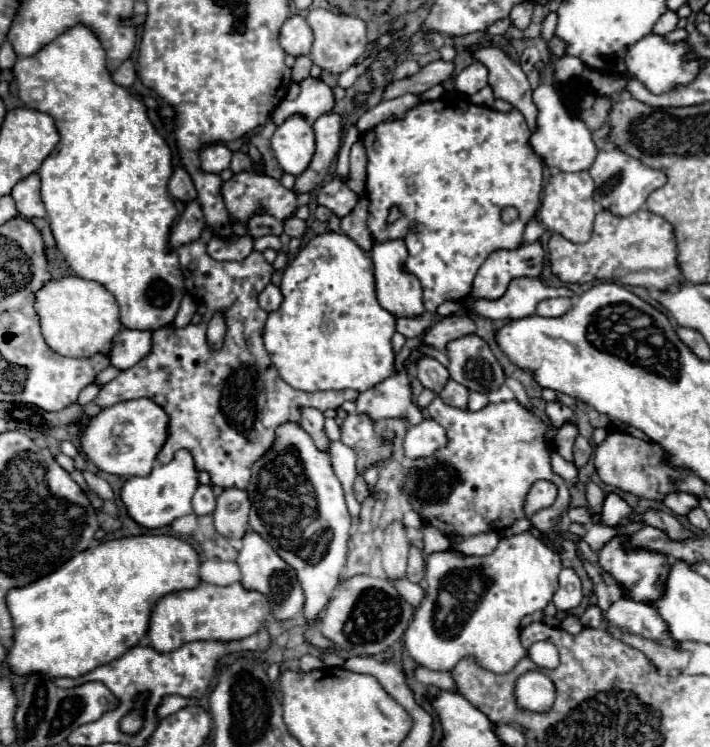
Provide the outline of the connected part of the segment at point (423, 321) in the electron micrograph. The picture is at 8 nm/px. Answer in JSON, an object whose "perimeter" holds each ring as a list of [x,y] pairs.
{"perimeter":[[[425,312],[421,318],[399,318],[397,320],[397,332],[403,334],[405,338],[421,338],[425,330],[431,324],[431,314]]]}

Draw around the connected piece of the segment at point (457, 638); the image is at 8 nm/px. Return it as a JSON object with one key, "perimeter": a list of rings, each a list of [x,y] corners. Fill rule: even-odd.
{"perimeter":[[[531,532],[515,534],[511,538],[501,538],[499,546],[487,556],[465,556],[463,552],[457,550],[431,554],[425,570],[425,580],[427,580],[425,598],[415,610],[413,622],[405,632],[405,646],[411,658],[419,666],[437,672],[451,672],[459,660],[469,656],[479,666],[497,674],[505,674],[513,670],[513,666],[523,656],[527,656],[527,650],[521,646],[521,638],[519,638],[521,620],[527,614],[545,610],[555,590],[559,588],[557,576],[561,568],[563,566],[559,554],[551,550],[547,544],[539,542]]]}

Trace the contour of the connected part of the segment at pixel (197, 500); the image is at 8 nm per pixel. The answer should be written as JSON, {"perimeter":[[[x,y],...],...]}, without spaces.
{"perimeter":[[[199,486],[193,496],[193,510],[197,516],[211,514],[215,510],[215,496],[211,492],[211,486]]]}

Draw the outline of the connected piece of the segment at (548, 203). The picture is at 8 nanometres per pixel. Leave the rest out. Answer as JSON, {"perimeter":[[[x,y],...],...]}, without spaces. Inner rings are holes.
{"perimeter":[[[557,172],[545,186],[545,196],[537,216],[533,216],[525,226],[525,242],[535,242],[543,236],[543,232],[563,234],[571,242],[587,242],[593,232],[595,220],[595,202],[593,202],[593,180],[589,172]]]}

